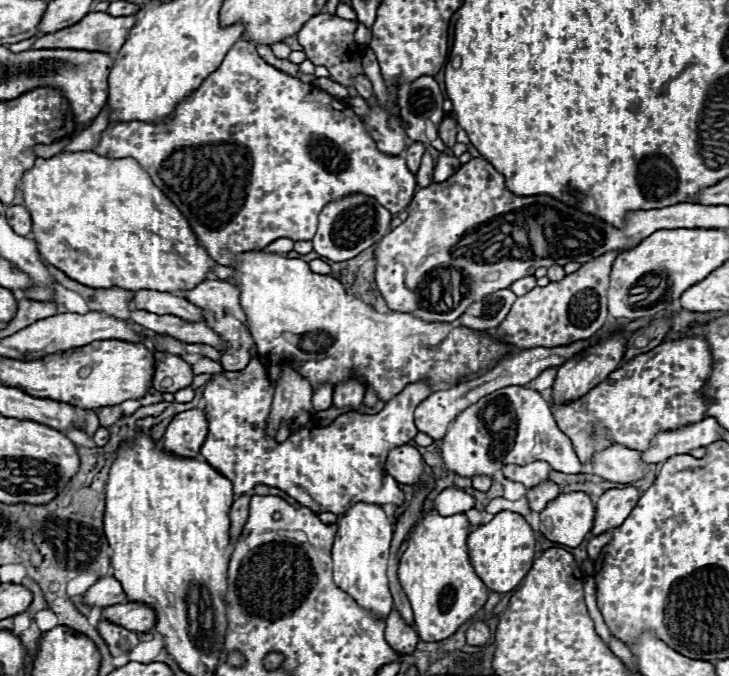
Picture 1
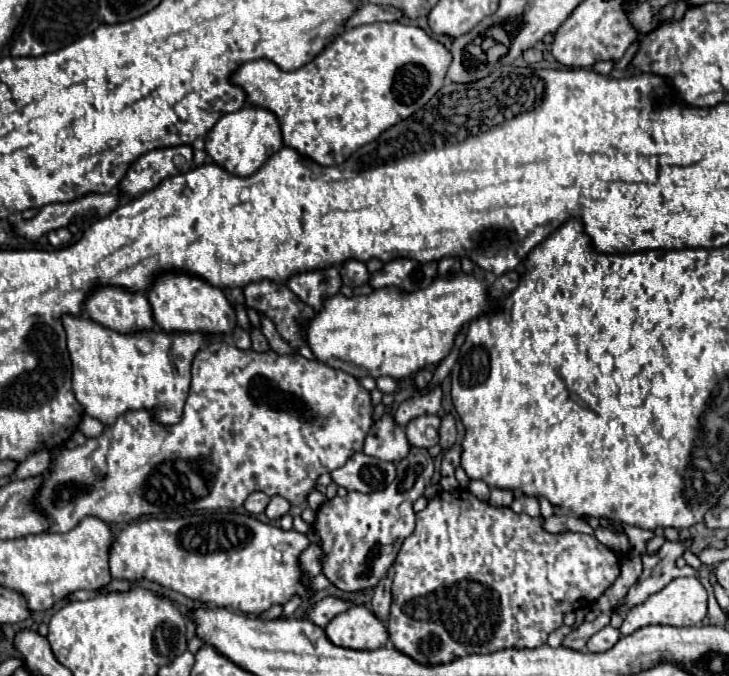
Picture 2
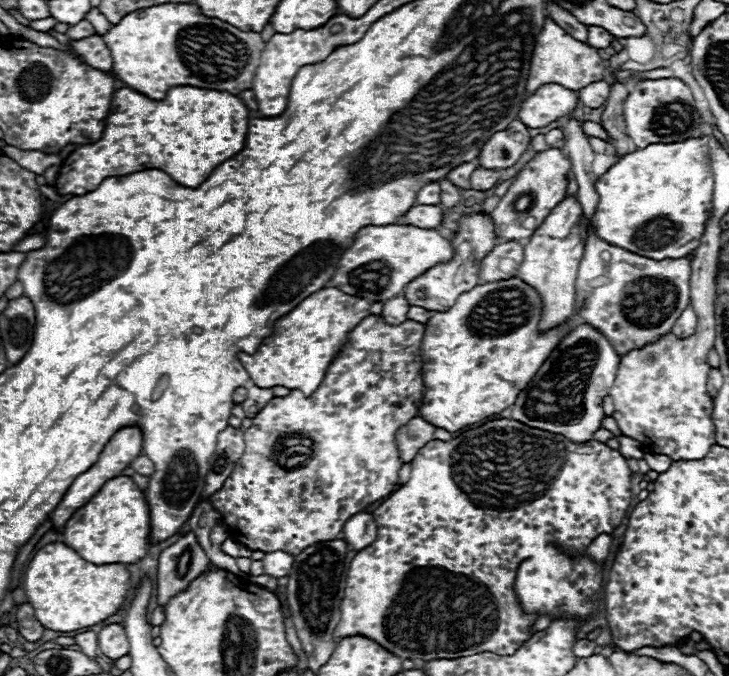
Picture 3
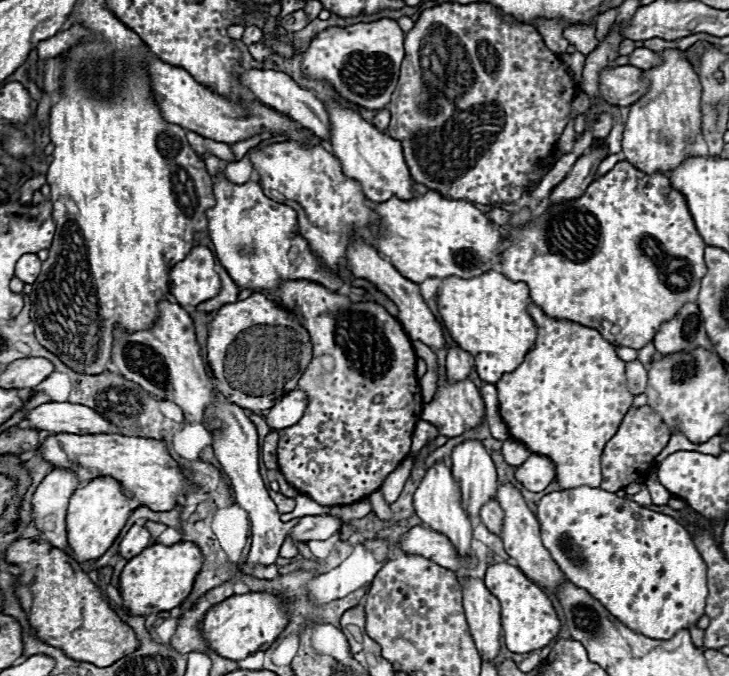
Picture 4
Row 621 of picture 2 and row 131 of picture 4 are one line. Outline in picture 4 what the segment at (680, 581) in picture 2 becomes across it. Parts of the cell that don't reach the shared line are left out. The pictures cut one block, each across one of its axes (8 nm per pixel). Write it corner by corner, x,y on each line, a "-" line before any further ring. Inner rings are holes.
664,50
660,56
664,60
660,66
644,70
646,78
650,80
650,88
630,106
624,124
622,152
626,154
626,160
644,174
660,172
668,176
676,166
696,156
692,144
696,142
696,136
702,134
702,86
698,74
684,60
682,50

